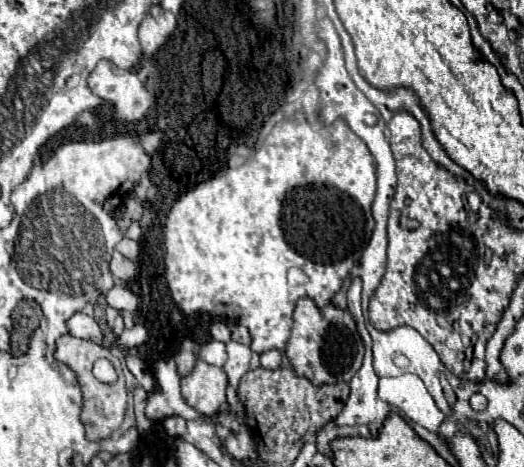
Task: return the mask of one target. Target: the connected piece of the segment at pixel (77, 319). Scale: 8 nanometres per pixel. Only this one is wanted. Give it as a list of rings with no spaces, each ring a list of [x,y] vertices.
[[[75,314],[69,322],[69,334],[77,336],[77,338],[83,338],[83,340],[91,340],[95,344],[101,344],[103,342],[103,332],[99,328],[99,324],[95,322],[93,316],[87,316],[87,314]]]

